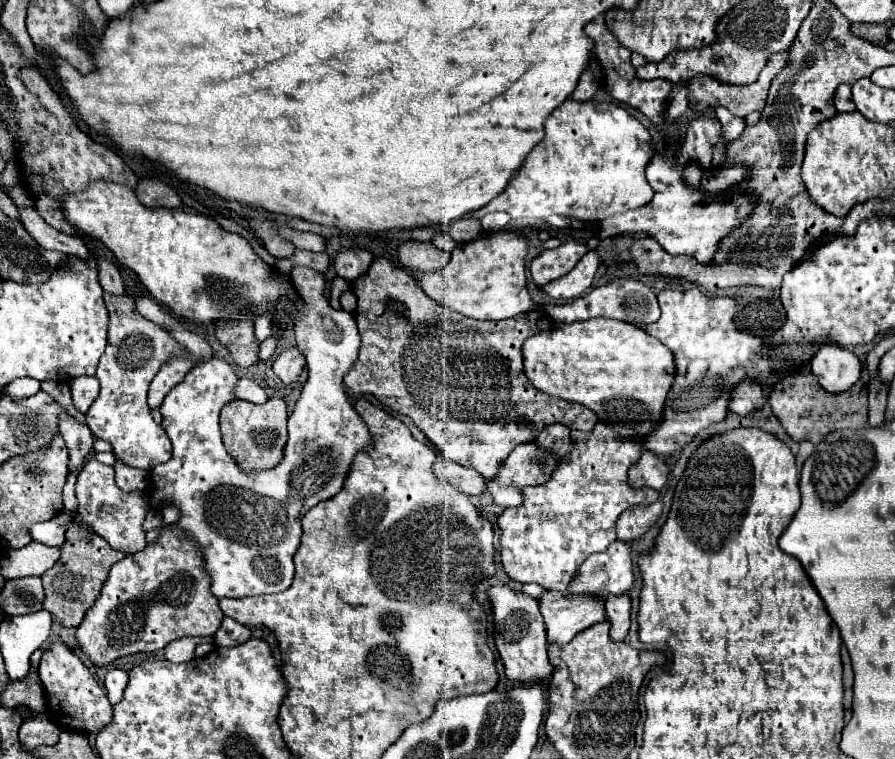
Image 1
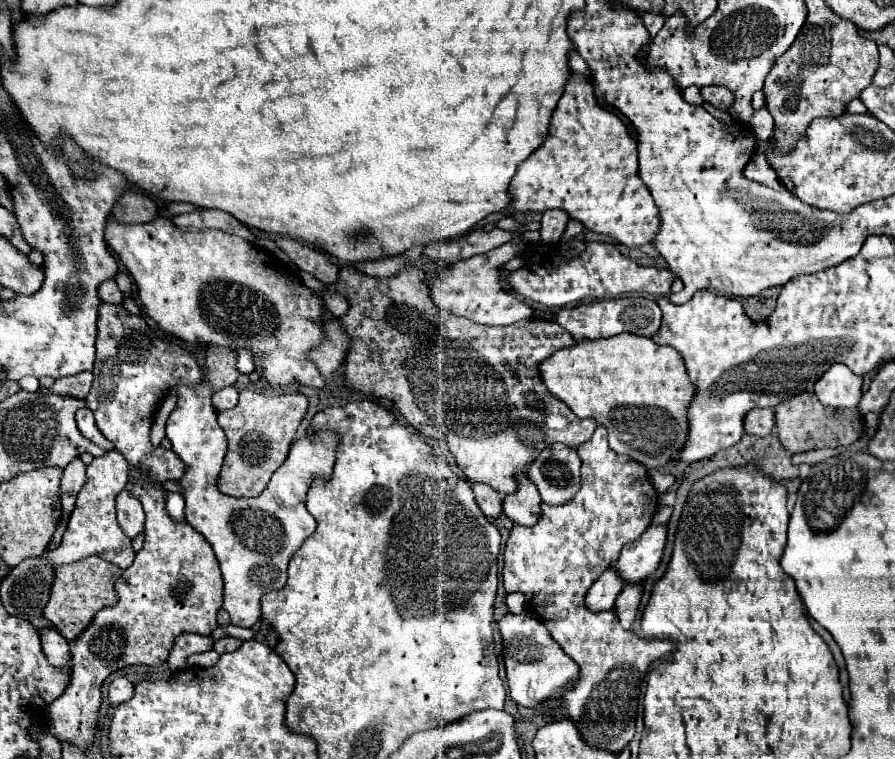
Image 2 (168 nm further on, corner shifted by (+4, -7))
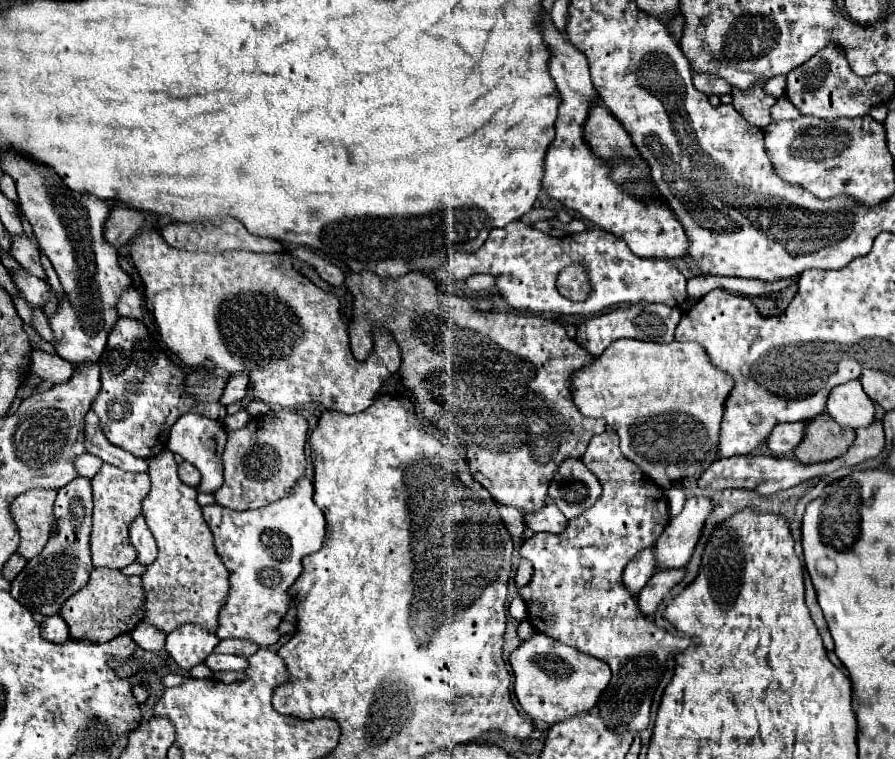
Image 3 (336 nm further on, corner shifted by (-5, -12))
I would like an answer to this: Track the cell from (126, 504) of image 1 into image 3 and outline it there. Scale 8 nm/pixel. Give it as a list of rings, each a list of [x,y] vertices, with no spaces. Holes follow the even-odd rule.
[[[103,464],[91,480],[93,486],[93,530],[91,530],[91,556],[97,568],[123,570],[137,560],[137,552],[129,542],[129,524],[141,514],[141,500],[147,496],[151,480],[147,474],[119,470],[117,466]]]

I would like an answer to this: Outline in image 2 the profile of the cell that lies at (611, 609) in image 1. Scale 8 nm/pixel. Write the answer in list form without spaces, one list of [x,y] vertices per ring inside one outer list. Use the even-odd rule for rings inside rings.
[[[640,583],[636,585],[626,585],[622,589],[622,593],[618,595],[616,599],[616,613],[618,613],[618,619],[622,623],[624,629],[630,629],[634,619],[636,619],[636,613],[638,613],[638,607],[640,607],[640,599],[642,599],[642,591],[644,587]]]

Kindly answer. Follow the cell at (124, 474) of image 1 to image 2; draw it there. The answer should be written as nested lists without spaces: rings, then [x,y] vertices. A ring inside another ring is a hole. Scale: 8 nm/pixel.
[[[124,489],[116,499],[116,515],[120,529],[130,537],[136,539],[140,533],[144,533],[144,511],[142,505],[130,495],[128,489]]]

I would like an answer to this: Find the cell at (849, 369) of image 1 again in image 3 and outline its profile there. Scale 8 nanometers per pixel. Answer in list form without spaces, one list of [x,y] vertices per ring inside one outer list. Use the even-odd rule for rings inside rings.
[[[859,380],[839,384],[831,390],[827,400],[827,412],[835,418],[837,424],[849,428],[869,426],[875,418],[875,404],[863,392]]]

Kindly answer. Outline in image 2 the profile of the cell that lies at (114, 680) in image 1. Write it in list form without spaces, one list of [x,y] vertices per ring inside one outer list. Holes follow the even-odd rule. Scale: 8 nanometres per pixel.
[[[118,677],[112,681],[110,693],[108,693],[110,705],[120,705],[120,703],[132,699],[132,695],[134,695],[134,685],[126,677]]]

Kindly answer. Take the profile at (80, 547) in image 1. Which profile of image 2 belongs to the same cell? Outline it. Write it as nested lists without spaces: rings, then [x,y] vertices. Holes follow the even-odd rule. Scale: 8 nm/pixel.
[[[88,557],[70,565],[58,565],[50,601],[44,607],[44,617],[52,623],[52,627],[56,627],[62,633],[66,641],[74,641],[84,629],[88,629],[90,621],[100,609],[116,605],[118,595],[116,595],[114,583],[122,573],[124,571],[120,567],[110,565],[100,557]]]

